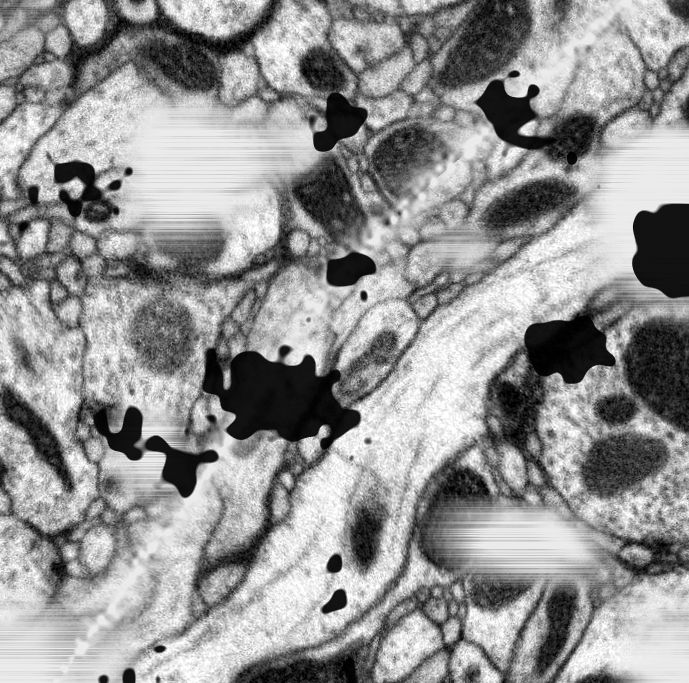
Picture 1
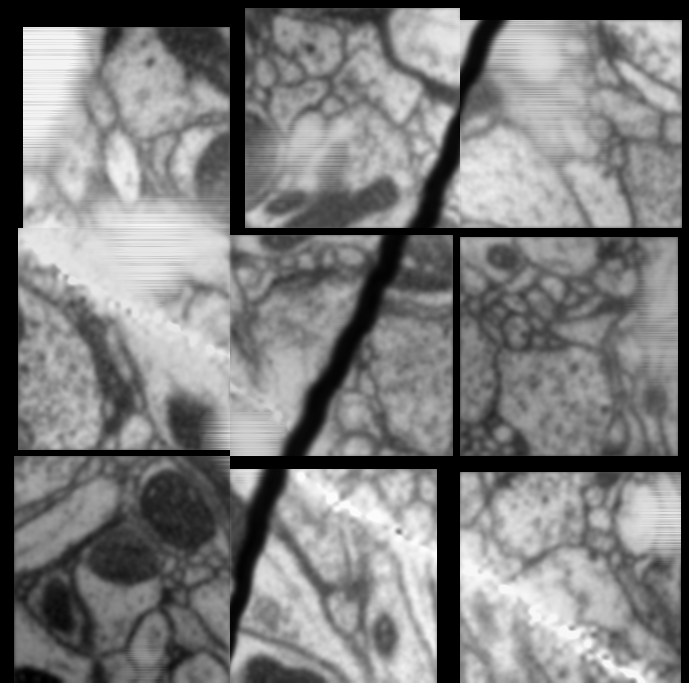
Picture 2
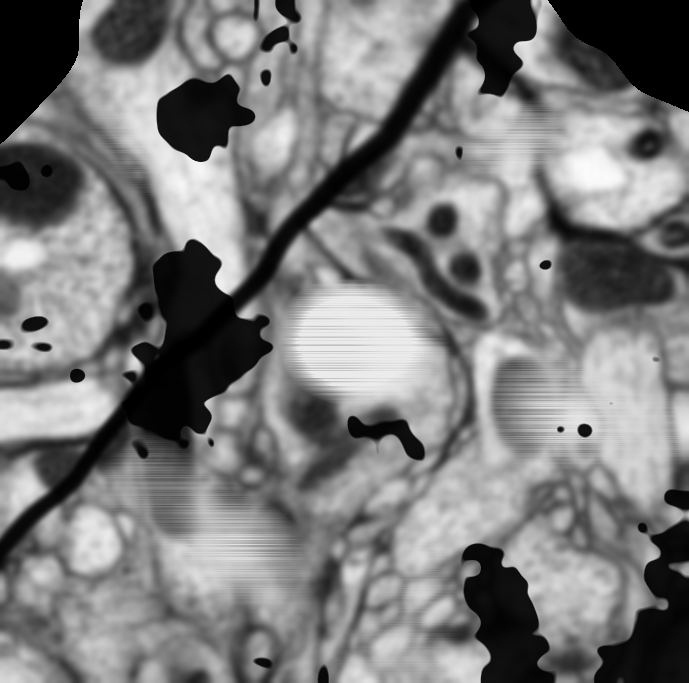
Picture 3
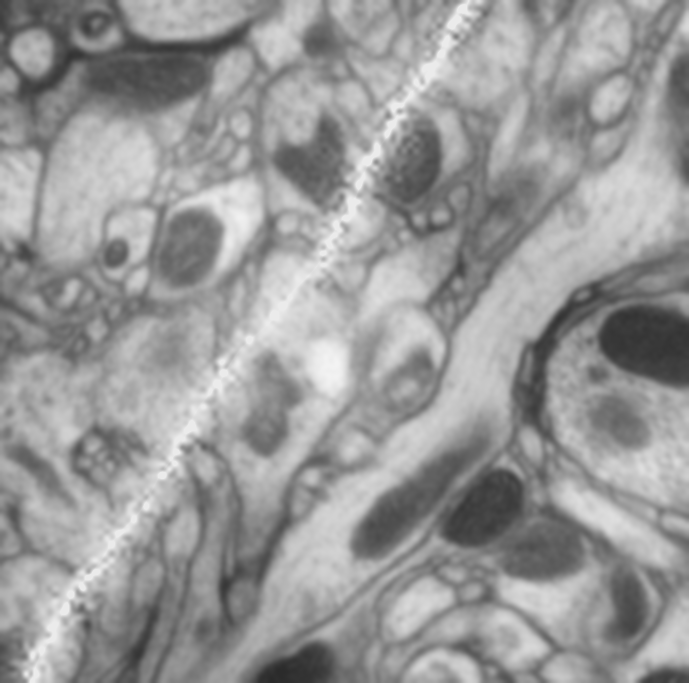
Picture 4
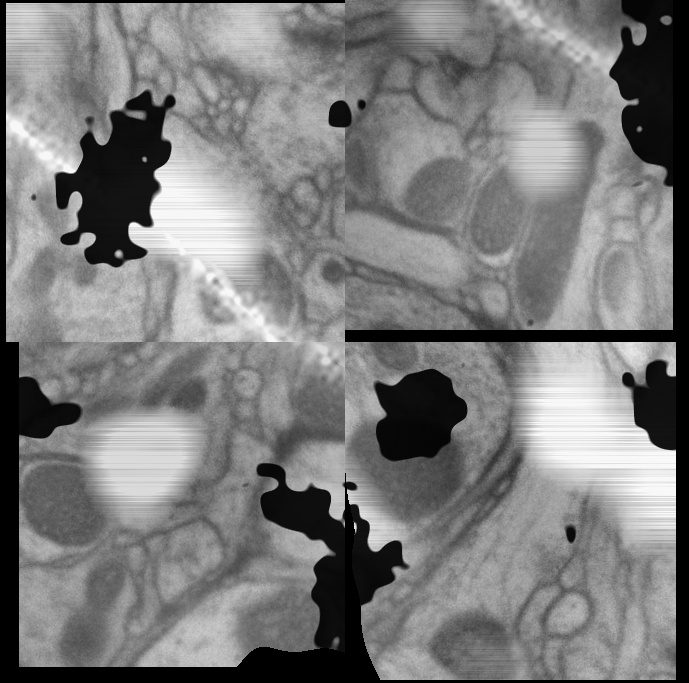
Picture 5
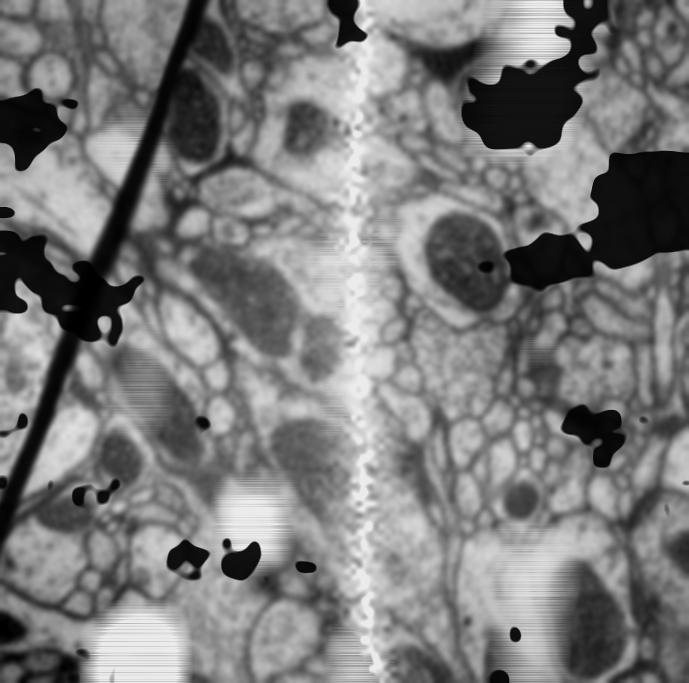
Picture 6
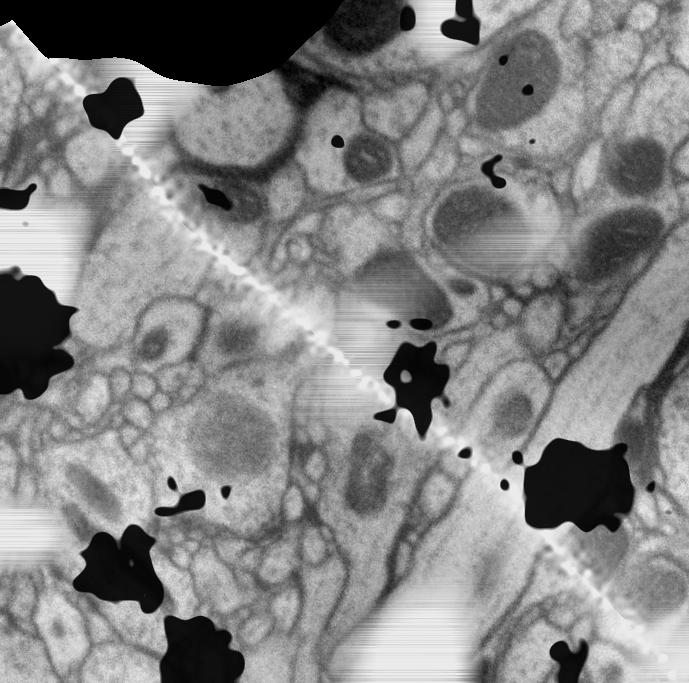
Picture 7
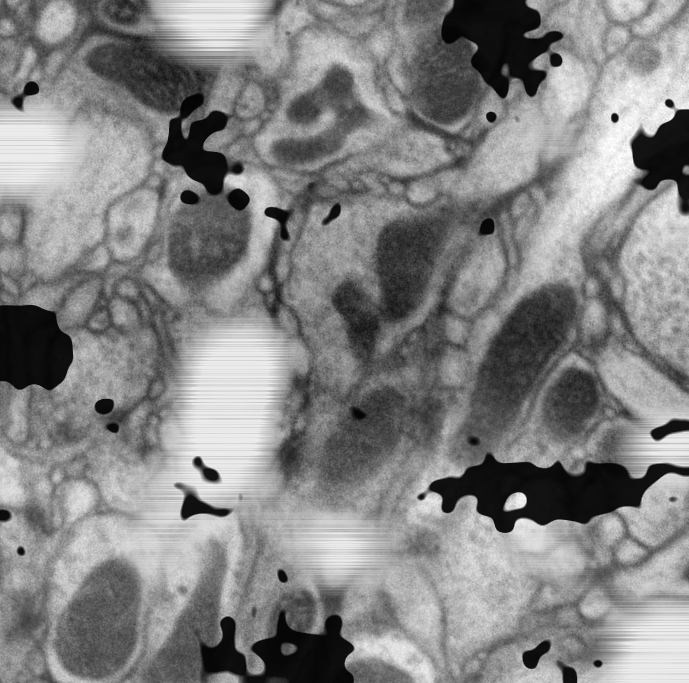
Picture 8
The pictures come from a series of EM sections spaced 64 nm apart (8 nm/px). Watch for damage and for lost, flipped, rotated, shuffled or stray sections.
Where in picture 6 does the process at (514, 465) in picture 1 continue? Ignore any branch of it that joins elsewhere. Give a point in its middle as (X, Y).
(90, 375)

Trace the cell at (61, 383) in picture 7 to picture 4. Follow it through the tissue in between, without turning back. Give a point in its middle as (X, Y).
(33, 302)

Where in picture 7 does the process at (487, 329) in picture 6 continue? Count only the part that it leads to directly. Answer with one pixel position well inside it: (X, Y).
(223, 458)

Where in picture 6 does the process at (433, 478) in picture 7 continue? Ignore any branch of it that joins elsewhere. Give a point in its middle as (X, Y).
(221, 416)

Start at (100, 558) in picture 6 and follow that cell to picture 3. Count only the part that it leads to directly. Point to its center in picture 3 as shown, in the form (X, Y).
(51, 522)

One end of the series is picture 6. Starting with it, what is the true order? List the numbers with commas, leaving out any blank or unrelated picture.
6, 8, 3, 5, 2, 4, 1, 7

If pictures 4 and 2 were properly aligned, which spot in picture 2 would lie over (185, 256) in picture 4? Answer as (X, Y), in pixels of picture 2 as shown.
(415, 259)

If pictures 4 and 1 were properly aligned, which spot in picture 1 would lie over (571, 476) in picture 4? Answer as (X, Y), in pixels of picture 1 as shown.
(551, 506)

